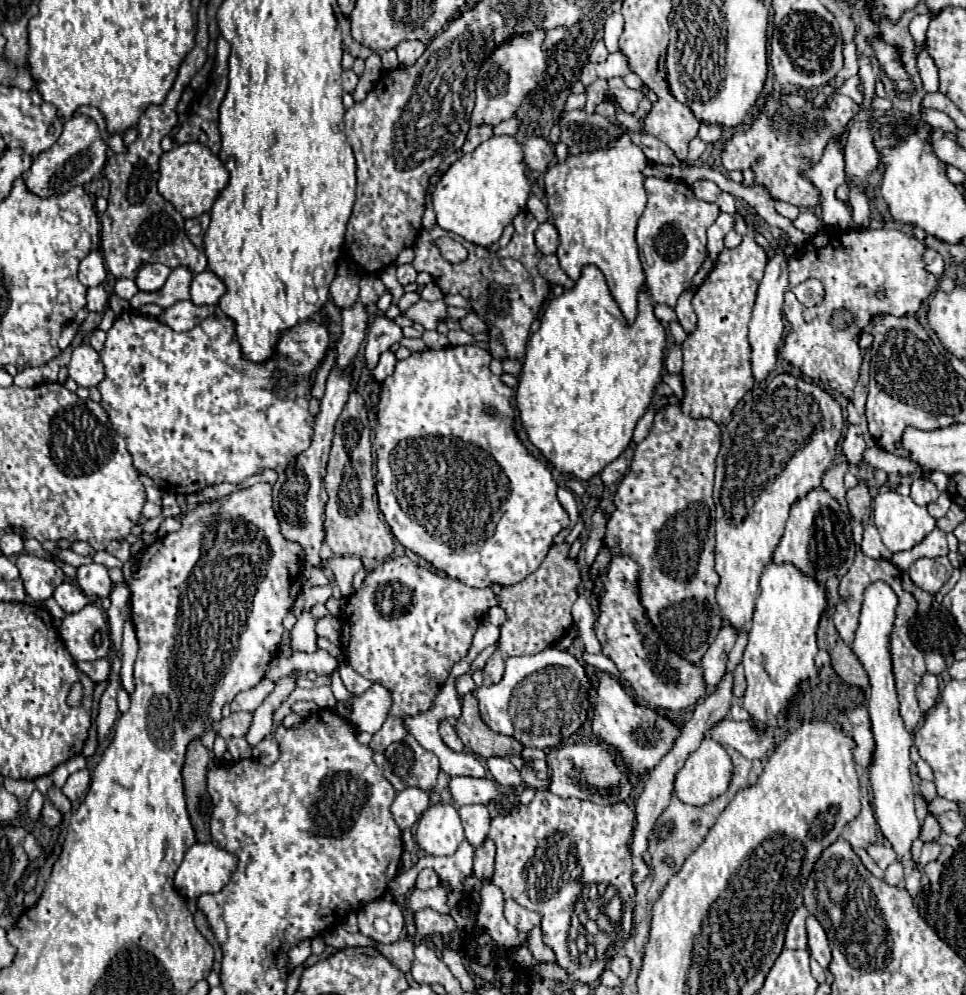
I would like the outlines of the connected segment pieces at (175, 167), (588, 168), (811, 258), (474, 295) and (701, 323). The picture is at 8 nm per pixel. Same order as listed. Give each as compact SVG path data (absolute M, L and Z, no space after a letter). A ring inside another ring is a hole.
M184 143L174 147L160 157L160 179L158 179L158 193L174 205L186 219L198 217L212 209L212 203L220 195L220 191L228 185L228 171L224 169L222 161L210 153L208 147L202 143Z
M622 131L610 147L568 155L564 163L552 165L544 175L548 209L560 233L560 267L572 281L580 277L580 269L588 263L602 269L610 277L610 291L628 321L636 317L636 297L646 279L634 235L646 207L642 171L648 163L644 151Z
M850 229L846 233L836 233L836 249L832 247L832 243L834 243L834 237L828 235L826 231L820 231L806 245L804 253L788 263L788 283L790 283L790 287L796 287L806 279L818 279L824 285L824 299L816 307L806 307L804 303L800 303L796 299L796 295L792 291L786 291L786 295L784 295L784 315L786 315L788 323L792 325L792 331L788 333L780 355L784 359L788 359L794 367L800 367L804 375L808 375L812 379L826 381L832 389L840 391L846 397L852 397L852 389L856 385L860 363L862 363L862 353L860 353L860 347L858 347L858 341L856 341L858 333L870 323L870 319L874 315L916 313L920 309L922 301L928 299L928 295L932 291L936 291L938 279L924 265L926 247L920 241L916 241L914 237L908 237L906 233L902 233L898 229L876 229L876 231L872 231L872 229L866 229L866 231ZM878 285L886 293L884 299L870 297L870 293L878 289Z
M522 211L514 219L514 235L510 239L510 245L504 249L504 257L496 257L490 249L484 249L480 245L468 243L462 239L462 243L468 247L468 259L462 265L442 265L442 261L436 261L436 249L432 247L434 239L448 235L448 231L434 225L430 231L422 231L416 245L414 245L414 261L412 265L416 271L426 271L434 283L442 289L444 295L462 295L472 303L472 309L476 315L480 315L488 329L490 329L490 353L496 359L524 359L524 349L530 335L530 325L538 317L540 307L544 299L548 297L550 283L538 275L538 261L542 253L534 245L534 231L538 227L538 221L532 217L530 211ZM498 275L498 281L496 281ZM504 339L504 345L502 345Z
M740 214L734 216L734 230L742 236L738 247L724 247L716 257L716 263L706 277L706 281L696 289L692 297L692 307L698 315L698 325L692 335L688 335L684 351L684 399L682 411L694 419L706 417L716 425L724 427L732 419L734 407L742 397L754 387L750 371L750 349L748 349L748 323L756 303L756 291L766 267L766 253L754 241L748 231L745 219Z

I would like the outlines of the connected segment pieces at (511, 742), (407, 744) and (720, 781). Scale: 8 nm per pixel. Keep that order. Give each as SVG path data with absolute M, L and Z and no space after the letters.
M466 693L462 697L462 715L458 717L456 735L464 741L464 747L468 747L472 753L488 759L488 757L504 757L504 755L520 755L522 743L518 743L512 737L504 737L488 729L488 725L480 719L478 713L478 701L474 693Z
M406 735L402 741L388 745L384 751L384 779L392 783L396 791L406 787L418 787L426 793L432 793L436 787L436 777L440 771L436 755L426 751L412 735Z
M704 739L700 743L700 747L686 759L684 767L678 771L674 793L678 795L680 801L684 801L688 805L704 805L716 797L720 797L728 789L732 777L734 777L734 765L732 765L726 749L714 739Z

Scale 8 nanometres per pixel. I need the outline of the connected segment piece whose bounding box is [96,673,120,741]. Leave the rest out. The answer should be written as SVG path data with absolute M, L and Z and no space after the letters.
M112 673L110 679L108 679L108 689L106 689L104 695L102 695L100 709L98 709L98 717L96 717L98 741L104 741L104 739L110 735L110 731L112 731L112 727L114 727L118 715L120 715L118 705L116 705L116 693L118 693L118 687L120 687L118 675Z

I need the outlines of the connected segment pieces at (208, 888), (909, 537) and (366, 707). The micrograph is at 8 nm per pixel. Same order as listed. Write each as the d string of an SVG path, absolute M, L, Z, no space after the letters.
M196 843L186 851L184 861L174 875L174 887L184 899L198 899L202 893L218 893L228 883L234 871L236 855L228 855L228 851L216 847L214 843Z
M880 491L874 499L874 525L880 531L884 545L892 553L898 553L918 545L936 527L936 519L930 517L926 507L916 505L912 497L904 497L896 491Z
M370 687L360 695L350 695L350 703L348 703L348 721L352 721L352 725L358 731L366 731L366 733L376 733L388 711L392 705L392 695L386 687Z

